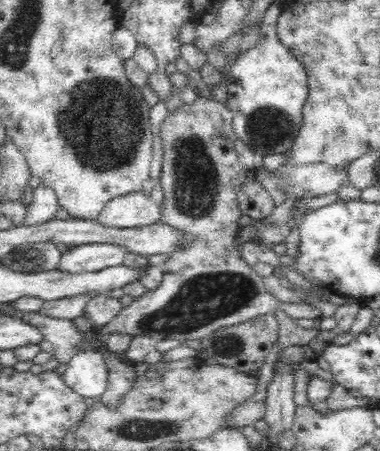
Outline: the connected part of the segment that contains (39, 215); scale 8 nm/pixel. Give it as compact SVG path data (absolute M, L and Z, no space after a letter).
M41 183L34 188L30 204L26 206L25 220L20 226L34 226L48 222L54 219L55 214L61 214L55 191Z

